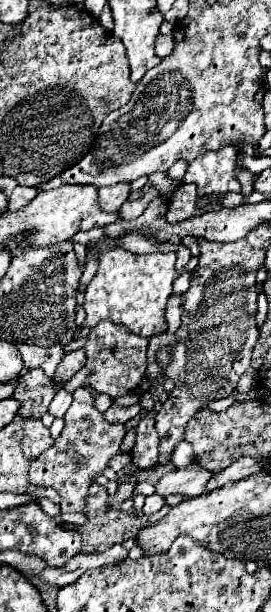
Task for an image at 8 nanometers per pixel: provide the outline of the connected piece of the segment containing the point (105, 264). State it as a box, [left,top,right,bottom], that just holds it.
[85,247,175,337]

